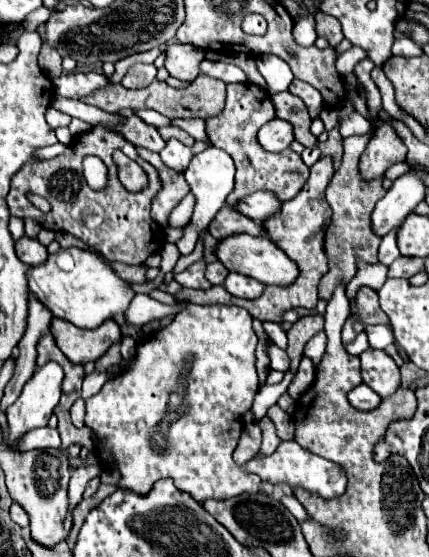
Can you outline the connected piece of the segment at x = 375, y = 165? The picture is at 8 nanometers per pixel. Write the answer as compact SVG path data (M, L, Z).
M384 123L382 127L376 128L364 153L360 155L360 175L364 175L364 179L382 177L390 165L404 159L406 159L404 143L396 135L396 131L388 123Z

